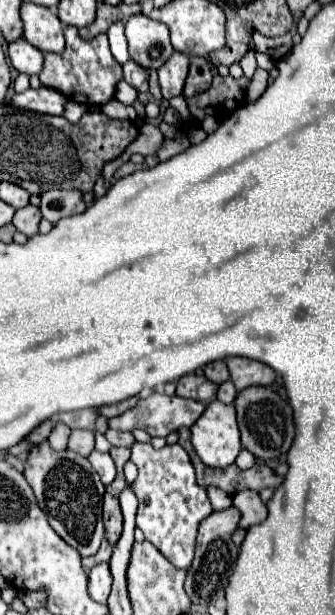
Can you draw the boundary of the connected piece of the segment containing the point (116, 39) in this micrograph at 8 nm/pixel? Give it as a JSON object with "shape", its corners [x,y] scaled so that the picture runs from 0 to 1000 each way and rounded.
{"shape":[[[349,33],[325,52],[325,68],[331,68],[331,81],[337,81],[337,91],[349,91],[349,98],[361,104],[373,104],[385,98],[385,88],[379,88],[379,78],[373,78],[373,33]]]}

